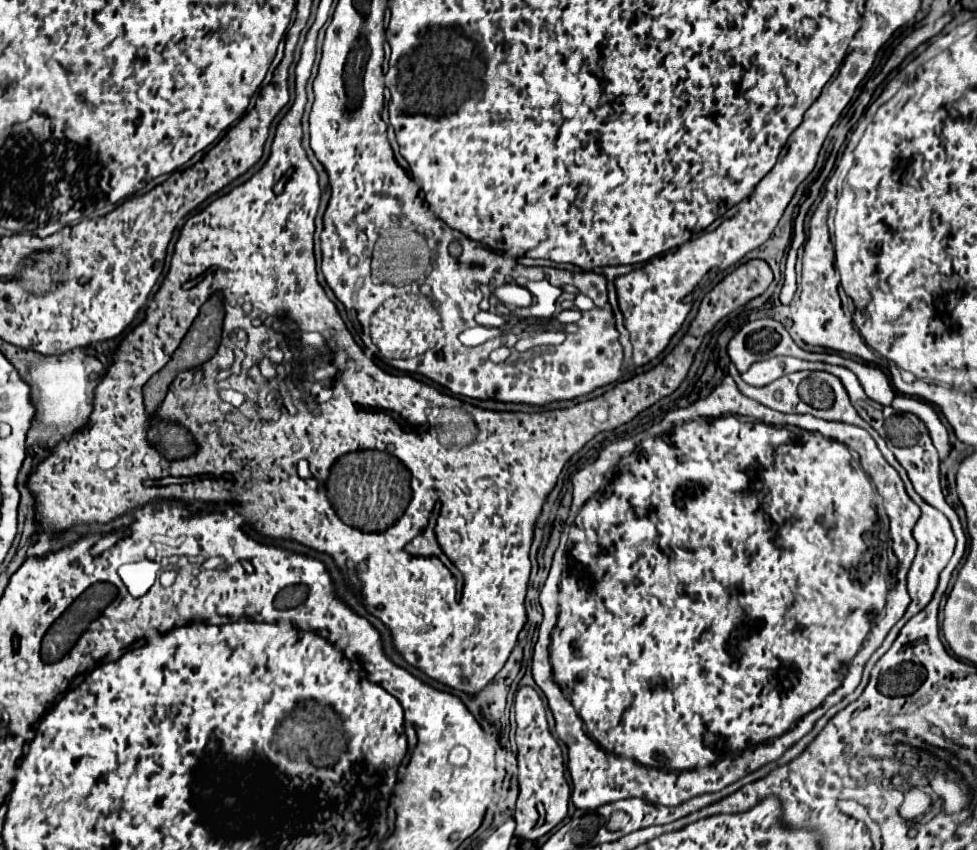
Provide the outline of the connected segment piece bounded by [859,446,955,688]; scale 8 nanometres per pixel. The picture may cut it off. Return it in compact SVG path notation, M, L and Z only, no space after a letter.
M883 446L883 448L879 448L881 450L881 454L885 456L885 460L899 472L899 476L901 476L901 480L903 480L903 484L905 484L905 488L907 488L907 494L913 498L913 502L915 504L919 504L919 508L921 508L921 518L919 518L919 522L915 524L915 528L913 528L913 536L915 536L915 540L917 540L917 554L915 554L915 560L913 560L913 564L911 564L911 570L909 570L909 574L907 574L907 590L909 590L909 596L911 596L911 604L909 604L909 608L907 608L907 612L905 612L905 616L891 628L891 632L887 634L887 638L885 638L885 642L883 642L883 646L869 658L869 662L865 664L865 670L863 670L863 678L861 678L861 682L859 682L859 686L861 688L865 688L867 686L867 682L869 682L869 672L871 672L871 668L875 666L875 662L889 650L889 646L893 644L893 640L897 638L897 634L899 634L899 630L903 628L903 624L913 616L913 614L917 614L919 610L923 610L929 602L931 602L931 598L933 598L933 592L935 592L935 588L937 588L937 580L939 580L939 574L941 574L941 570L945 568L945 564L949 562L949 558L953 556L953 550L955 550L955 534L953 534L953 530L951 530L951 524L949 524L949 520L939 512L939 510L935 510L933 506L929 506L915 490L913 490L913 486L911 486L911 482L909 482L909 478L907 478L907 472L903 470L903 466L895 460L895 456L893 456L893 452L887 448L887 446Z

